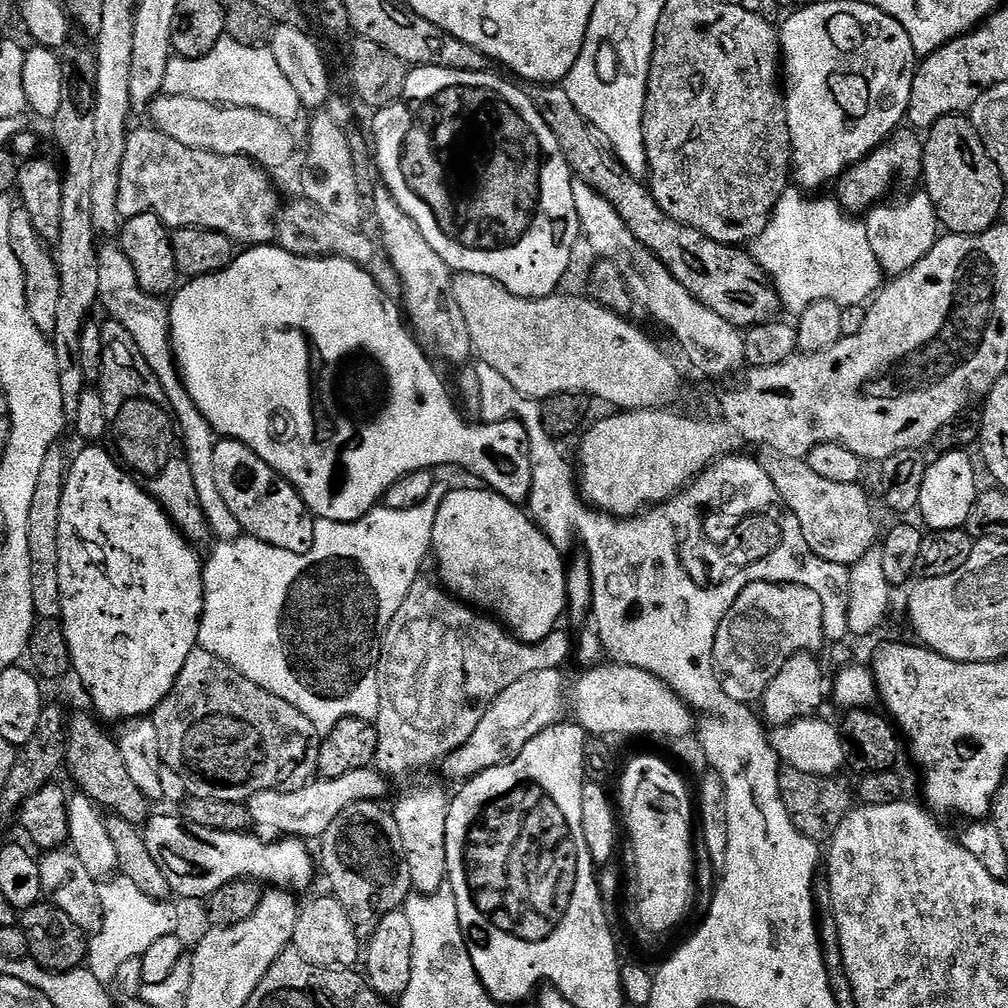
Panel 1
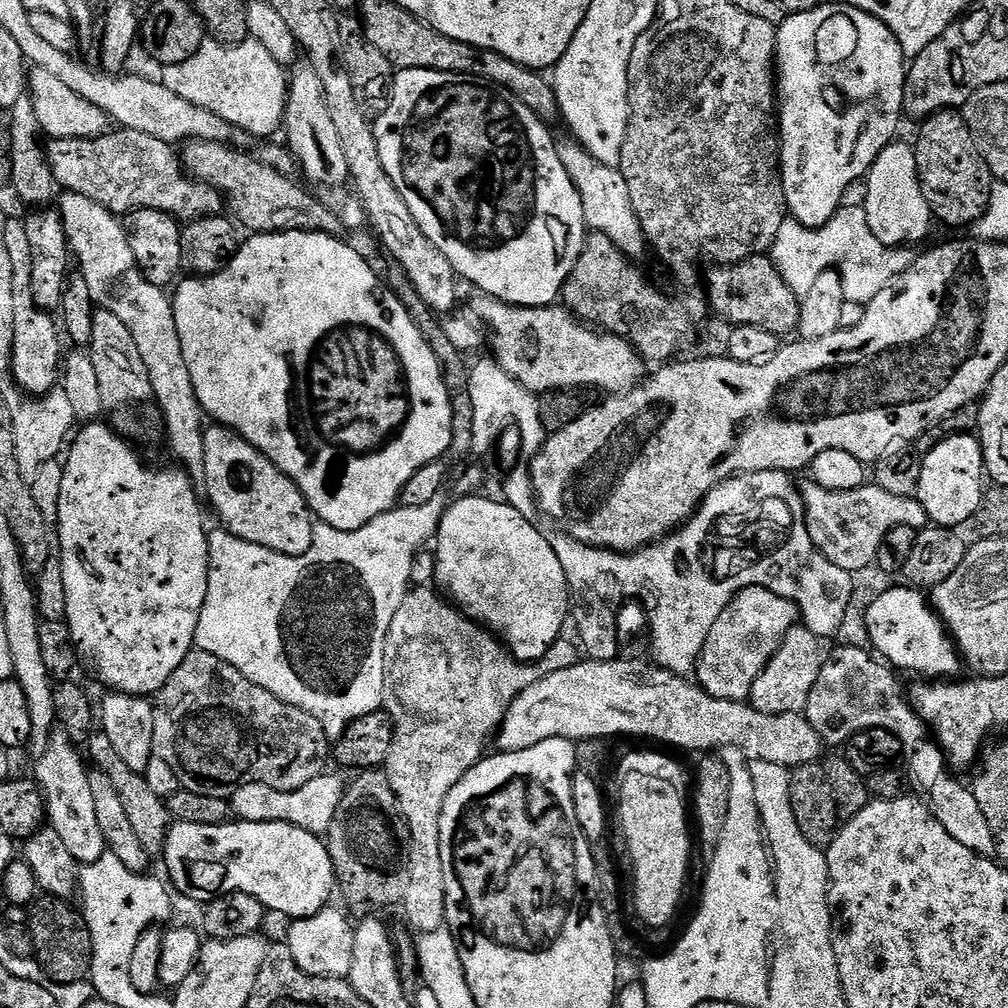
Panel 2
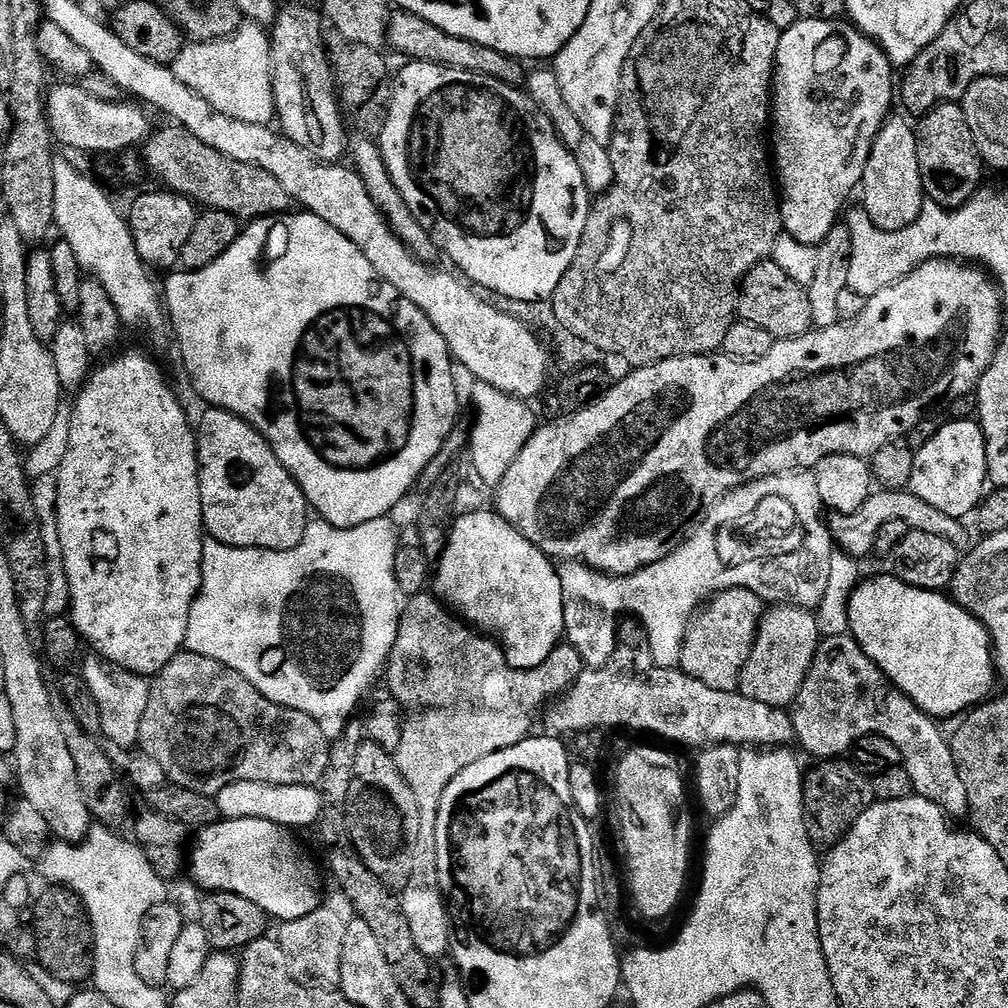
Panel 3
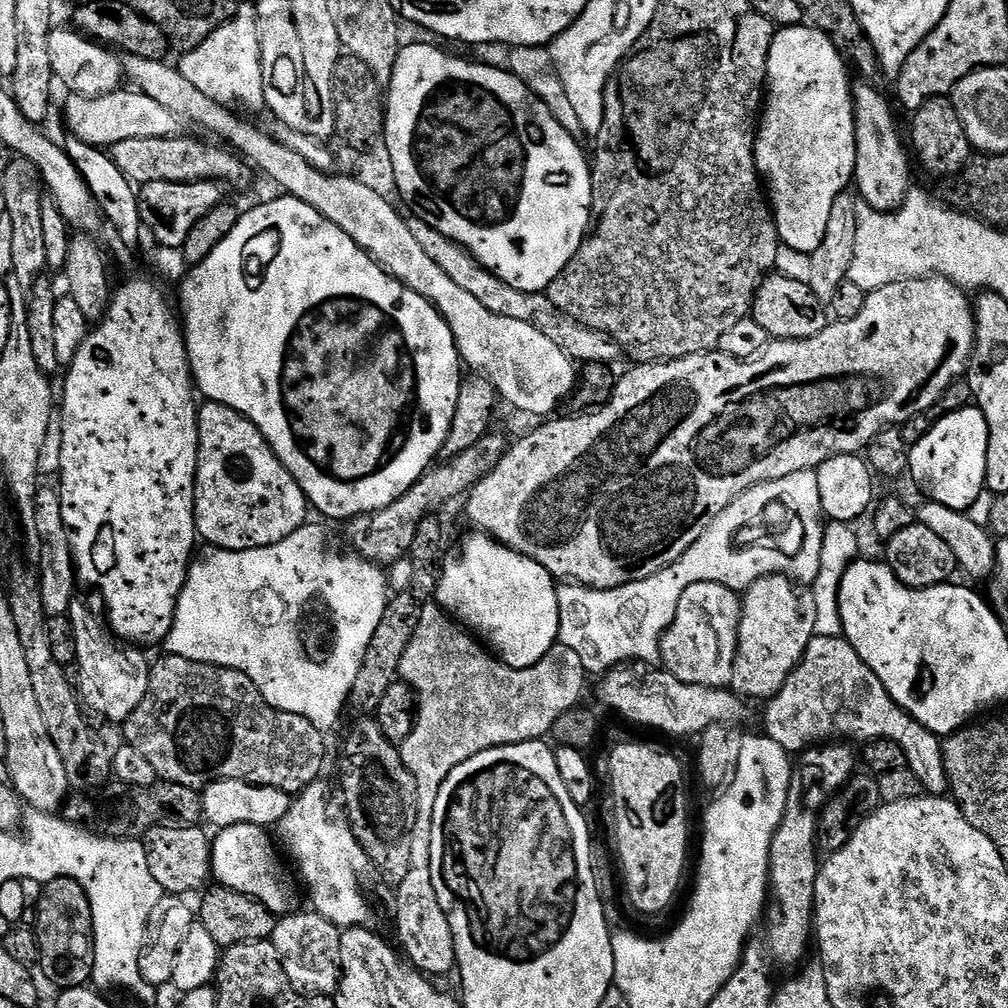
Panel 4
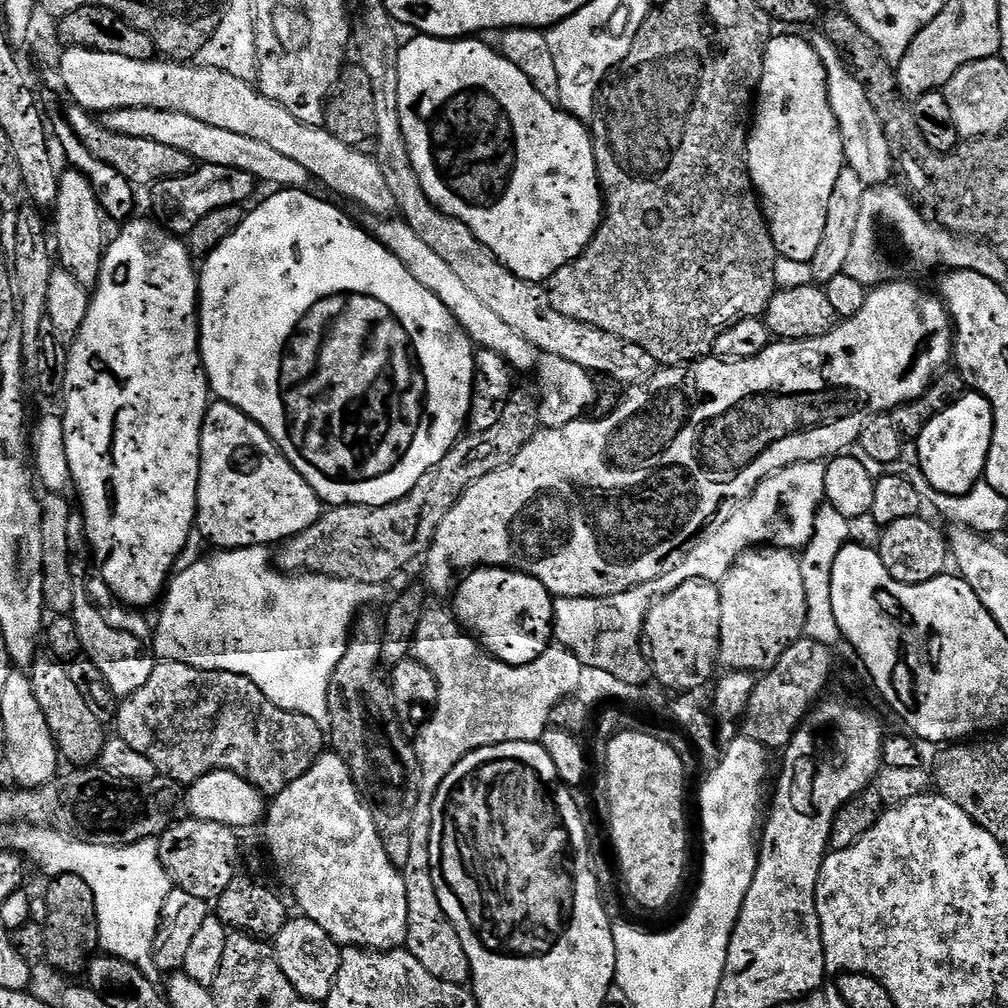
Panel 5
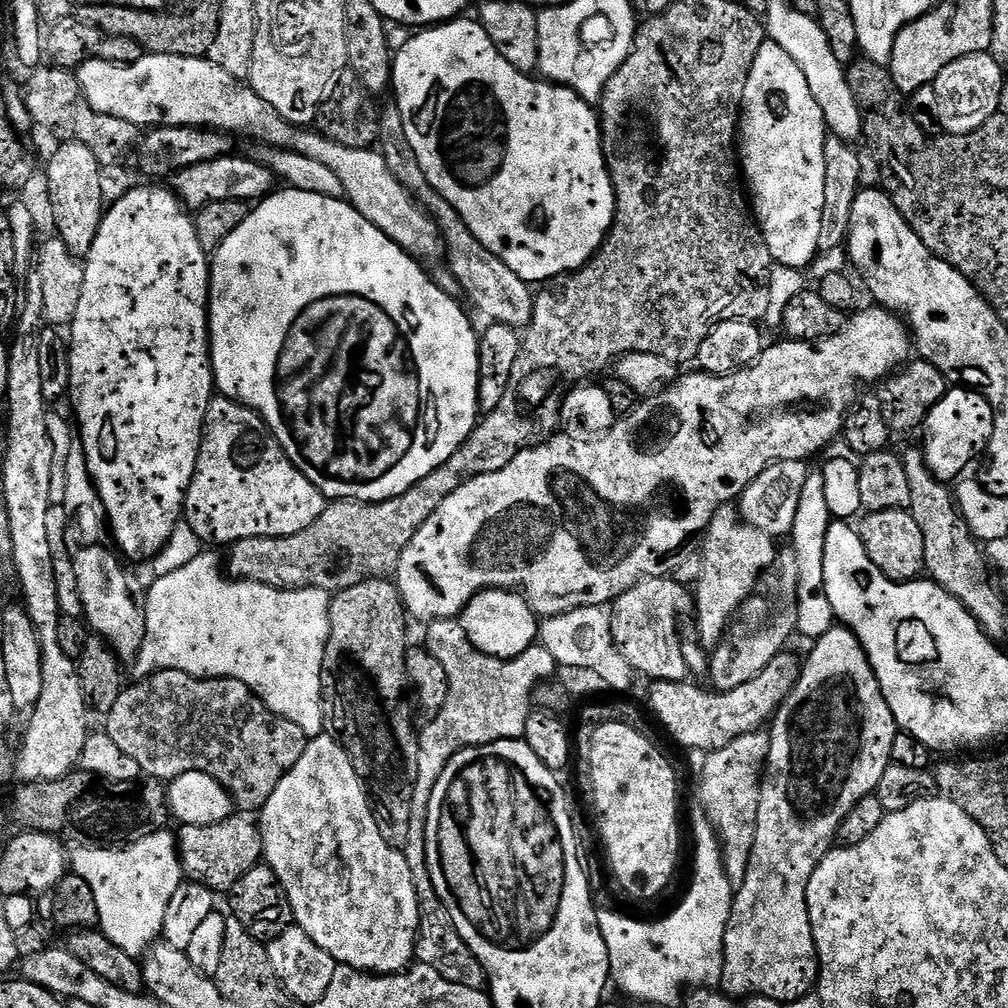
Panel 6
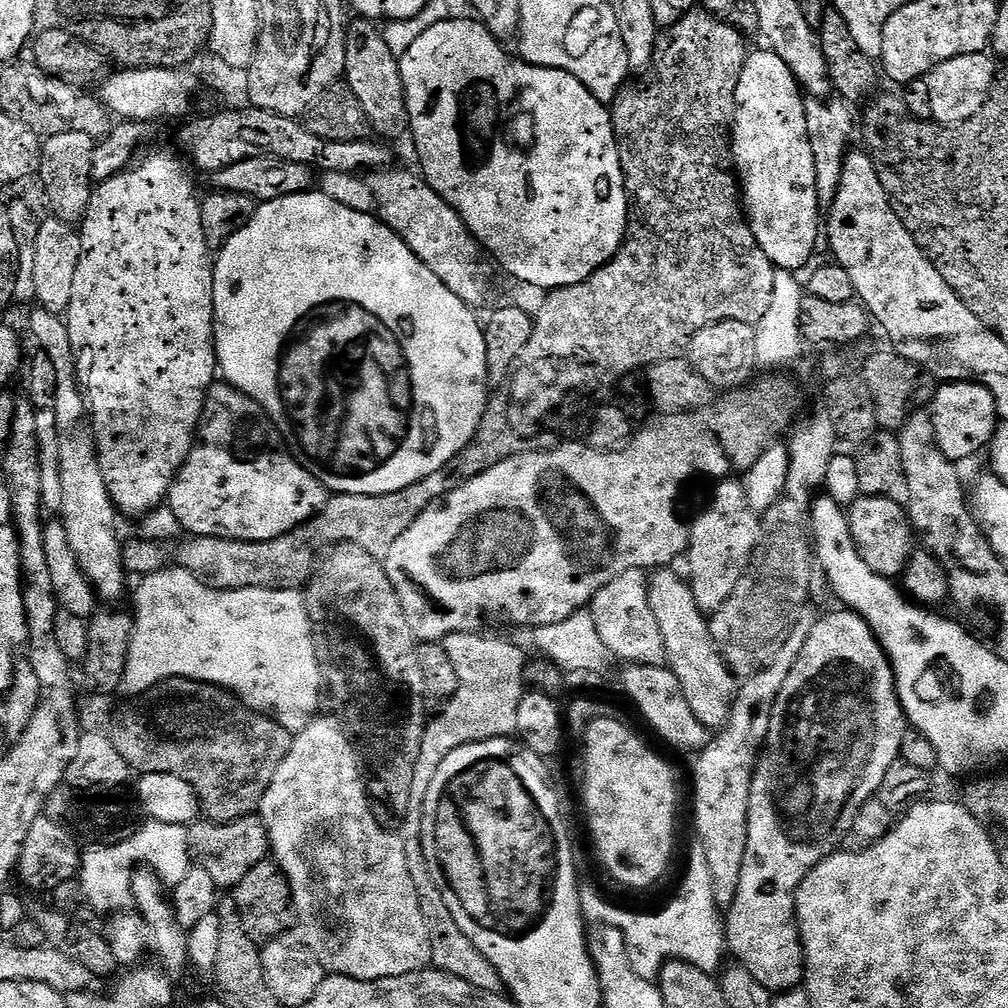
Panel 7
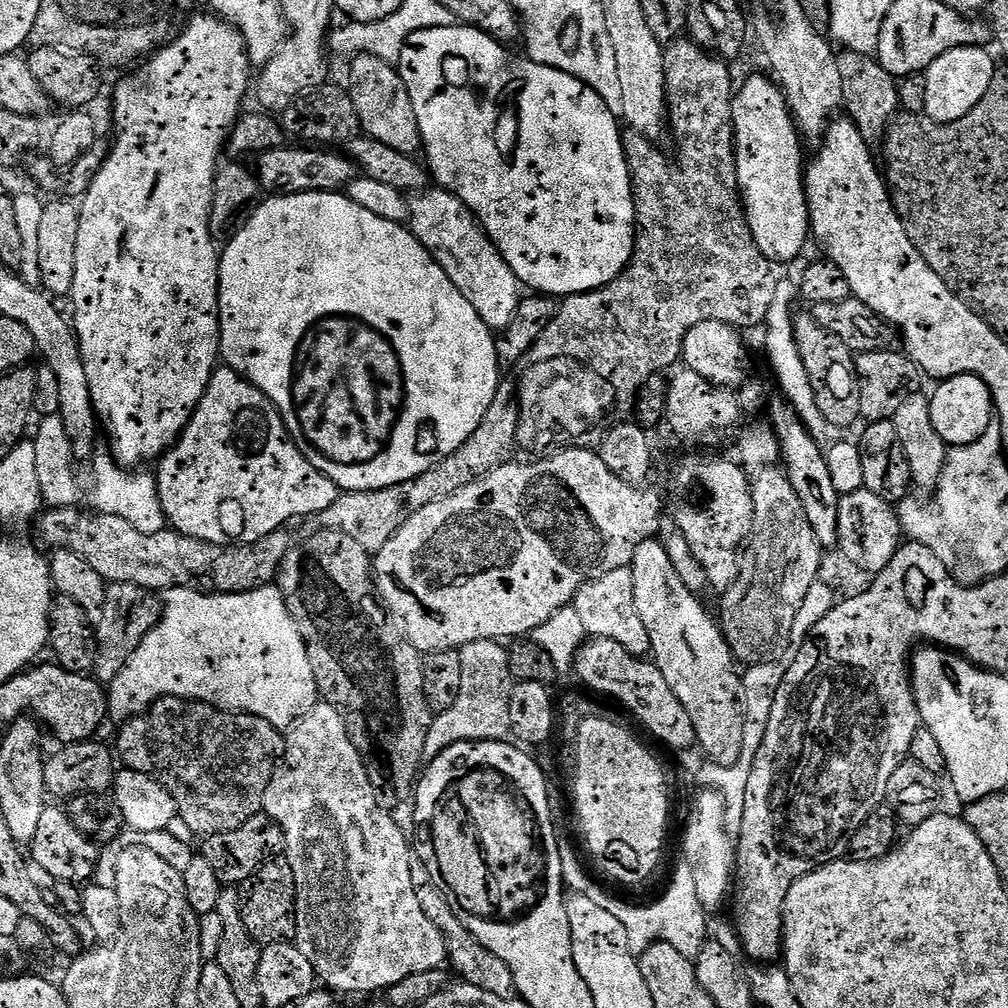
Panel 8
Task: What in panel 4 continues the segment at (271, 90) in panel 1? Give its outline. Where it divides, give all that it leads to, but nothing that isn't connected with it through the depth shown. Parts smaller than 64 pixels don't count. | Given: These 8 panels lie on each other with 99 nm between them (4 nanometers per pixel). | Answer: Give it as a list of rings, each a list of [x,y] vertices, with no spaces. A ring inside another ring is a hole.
[[[237,7],[236,15],[222,25],[202,46],[179,57],[178,67],[182,78],[202,90],[206,98],[225,106],[245,104],[248,108],[265,107],[264,75],[262,74],[262,50],[258,38],[258,22],[255,7]]]

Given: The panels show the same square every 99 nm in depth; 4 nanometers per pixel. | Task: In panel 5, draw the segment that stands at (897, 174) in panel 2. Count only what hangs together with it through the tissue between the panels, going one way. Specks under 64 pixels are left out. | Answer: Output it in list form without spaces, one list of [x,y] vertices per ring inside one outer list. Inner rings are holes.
[[[816,34],[810,40],[812,49],[818,54],[818,58],[824,67],[824,73],[828,75],[828,97],[830,98],[830,110],[834,110],[834,118],[840,127],[842,142],[844,143],[844,159],[847,167],[862,178],[866,186],[884,186],[894,176],[894,161],[890,144],[886,142],[886,132],[882,130],[882,124],[878,122],[878,114],[874,114],[874,106],[870,106],[870,98],[866,98],[866,90],[854,74],[850,74],[848,65],[845,64],[838,50],[822,34]]]

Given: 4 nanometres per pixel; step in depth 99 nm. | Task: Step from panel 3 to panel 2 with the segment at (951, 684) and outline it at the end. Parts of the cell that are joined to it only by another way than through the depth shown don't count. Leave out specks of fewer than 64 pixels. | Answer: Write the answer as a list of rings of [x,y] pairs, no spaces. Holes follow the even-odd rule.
[[[911,586],[903,587],[886,589],[869,606],[868,613],[864,616],[864,624],[868,627],[869,638],[872,639],[871,647],[893,669],[901,673],[917,672],[920,675],[917,677],[920,678],[955,677],[952,675],[962,668],[962,661],[948,629],[936,615],[923,591]]]

